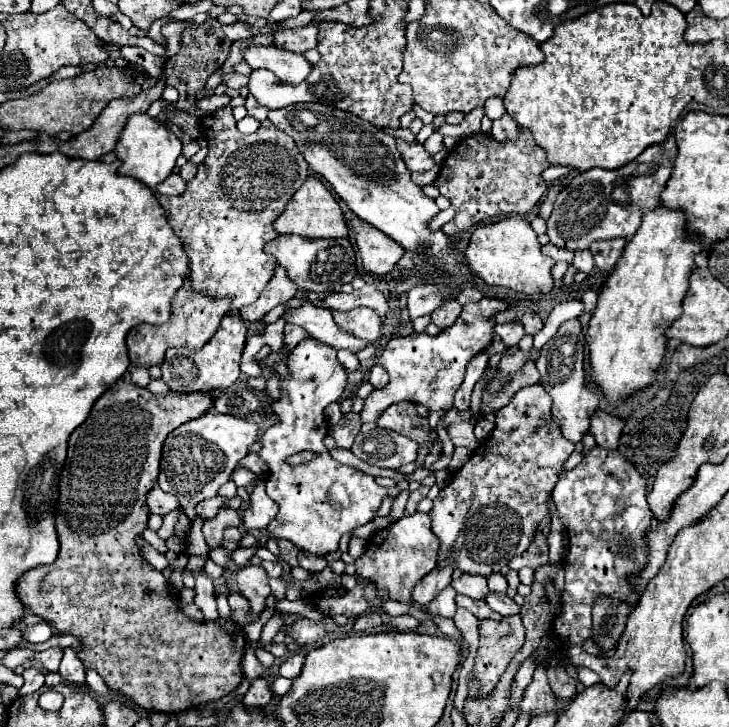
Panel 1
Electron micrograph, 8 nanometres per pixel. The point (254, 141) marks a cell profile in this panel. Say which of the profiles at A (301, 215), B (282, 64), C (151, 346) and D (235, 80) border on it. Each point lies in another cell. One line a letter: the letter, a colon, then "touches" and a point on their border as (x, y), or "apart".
A: touches (286, 205)
B: apart
C: touches (207, 293)
D: apart

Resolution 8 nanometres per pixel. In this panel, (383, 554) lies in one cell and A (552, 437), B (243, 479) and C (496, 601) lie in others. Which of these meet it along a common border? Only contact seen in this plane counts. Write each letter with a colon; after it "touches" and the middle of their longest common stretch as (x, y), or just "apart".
A: touches (437, 539)
B: apart
C: apart

